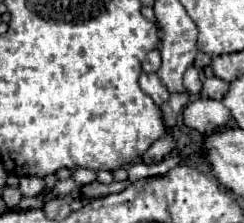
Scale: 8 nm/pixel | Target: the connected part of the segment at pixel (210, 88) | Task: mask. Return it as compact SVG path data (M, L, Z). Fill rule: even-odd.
M210 77L210 79L204 79L202 95L210 97L210 99L222 99L226 95L226 89L228 89L226 81L222 81L218 77Z

